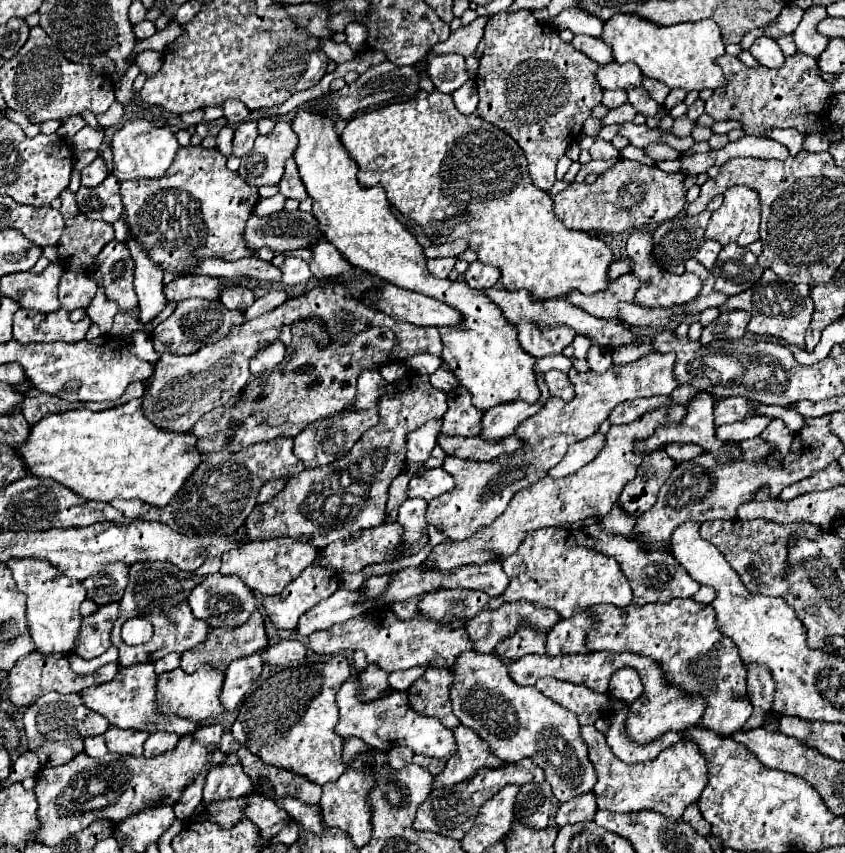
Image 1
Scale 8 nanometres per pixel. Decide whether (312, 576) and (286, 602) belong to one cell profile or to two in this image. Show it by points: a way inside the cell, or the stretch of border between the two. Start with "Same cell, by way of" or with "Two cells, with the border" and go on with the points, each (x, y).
Same cell, by way of (301, 590)

